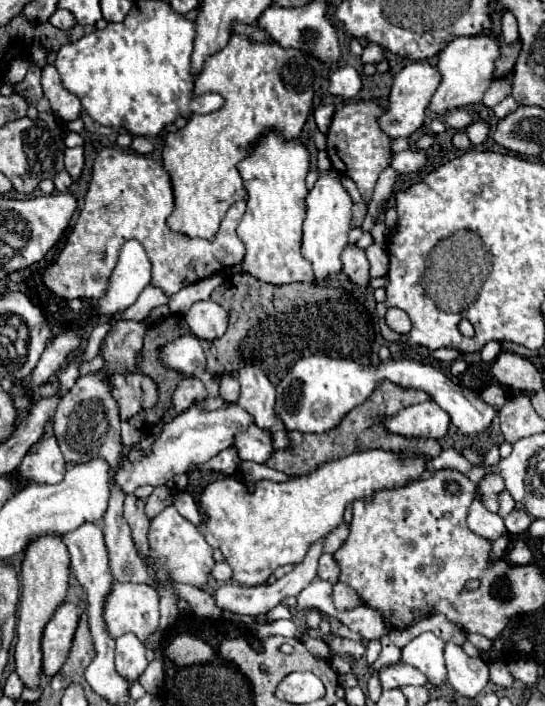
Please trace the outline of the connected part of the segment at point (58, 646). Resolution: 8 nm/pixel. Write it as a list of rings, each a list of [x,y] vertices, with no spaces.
[[[62,603],[48,621],[42,637],[42,653],[44,653],[42,673],[46,677],[56,675],[64,665],[72,647],[78,621],[80,621],[80,607],[74,603]]]

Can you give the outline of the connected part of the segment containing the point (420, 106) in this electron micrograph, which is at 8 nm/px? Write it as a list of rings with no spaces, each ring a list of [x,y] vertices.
[[[412,61],[404,65],[398,75],[394,77],[394,85],[390,91],[390,103],[388,103],[388,113],[380,117],[380,127],[386,135],[390,137],[410,137],[414,131],[418,131],[424,123],[424,113],[426,107],[434,95],[434,91],[440,85],[440,71],[430,65],[428,61]]]

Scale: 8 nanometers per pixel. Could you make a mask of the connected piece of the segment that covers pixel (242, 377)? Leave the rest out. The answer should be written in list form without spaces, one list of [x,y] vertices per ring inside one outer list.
[[[244,365],[238,369],[238,381],[242,387],[238,405],[254,417],[258,427],[272,431],[276,449],[286,449],[288,435],[274,413],[274,385],[266,377],[264,369],[260,365]]]

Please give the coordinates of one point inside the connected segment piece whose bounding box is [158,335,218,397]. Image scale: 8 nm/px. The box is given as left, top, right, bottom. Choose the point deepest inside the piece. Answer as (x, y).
(184, 354)

